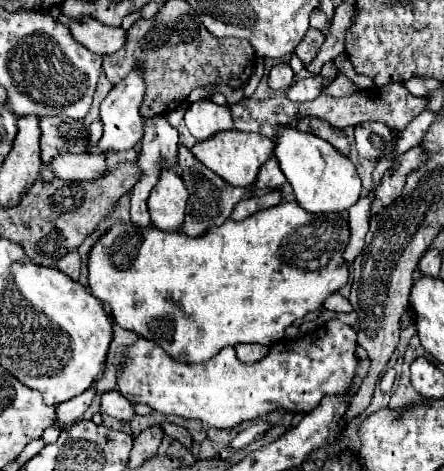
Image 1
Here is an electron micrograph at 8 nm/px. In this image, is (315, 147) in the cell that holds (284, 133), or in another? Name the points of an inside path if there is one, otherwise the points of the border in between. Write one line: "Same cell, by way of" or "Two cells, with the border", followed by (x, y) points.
Same cell, by way of (300, 140)

